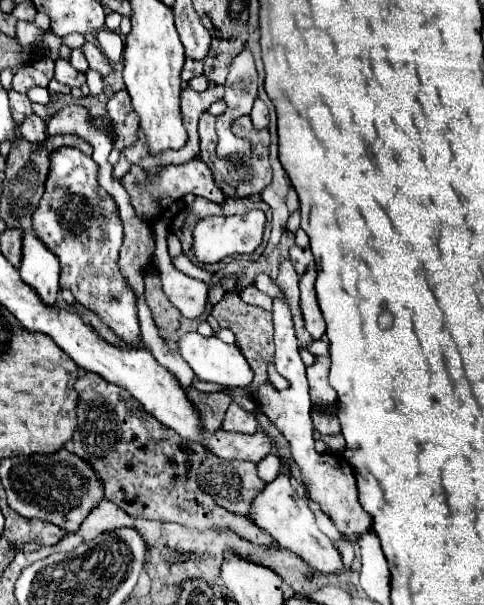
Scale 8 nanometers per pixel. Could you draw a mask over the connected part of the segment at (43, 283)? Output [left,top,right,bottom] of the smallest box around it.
[19,230,59,304]

